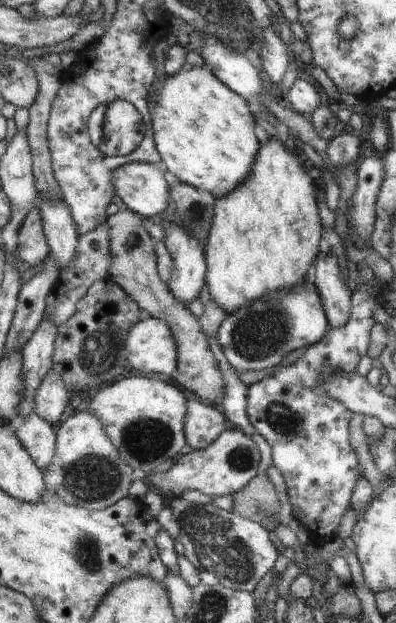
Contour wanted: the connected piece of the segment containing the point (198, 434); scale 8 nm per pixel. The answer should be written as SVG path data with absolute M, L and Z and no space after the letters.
M189 399L186 425L188 449L209 449L209 445L213 445L227 431L227 420L226 414L220 413L215 406Z

